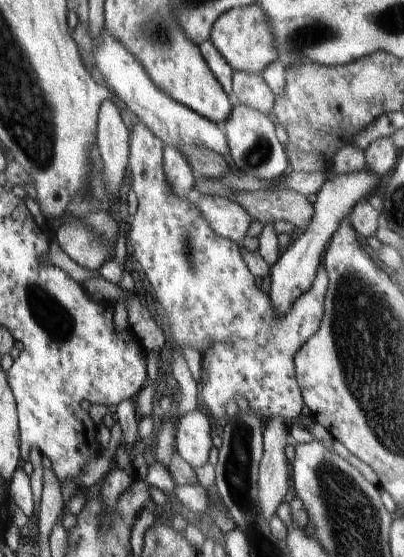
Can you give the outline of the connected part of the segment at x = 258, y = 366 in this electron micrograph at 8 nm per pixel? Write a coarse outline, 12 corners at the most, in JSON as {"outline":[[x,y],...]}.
{"outline":[[138,121],[127,237],[215,419],[300,419],[297,351],[328,289],[283,315]]}

